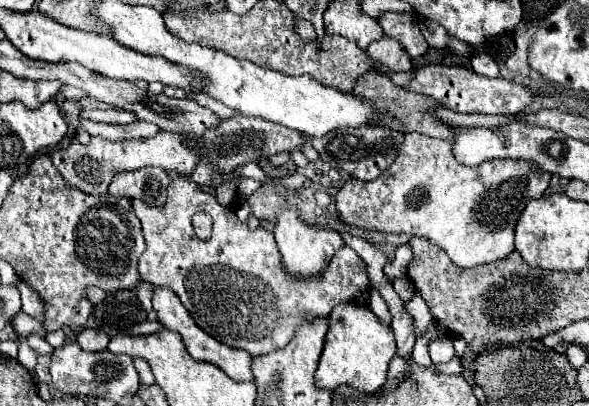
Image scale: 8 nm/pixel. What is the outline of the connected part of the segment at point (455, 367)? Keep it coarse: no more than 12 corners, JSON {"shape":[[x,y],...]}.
{"shape":[[454,356],[448,364],[432,364],[436,374],[460,374],[462,362]]}

